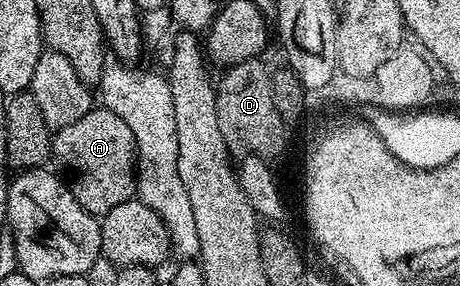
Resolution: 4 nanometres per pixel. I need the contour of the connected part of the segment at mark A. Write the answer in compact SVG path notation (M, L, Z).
M95 106L80 121L64 125L64 129L53 132L52 155L64 170L70 174L70 192L80 201L88 214L95 217L106 215L116 205L135 198L136 195L136 141L128 121L116 117L104 106Z

